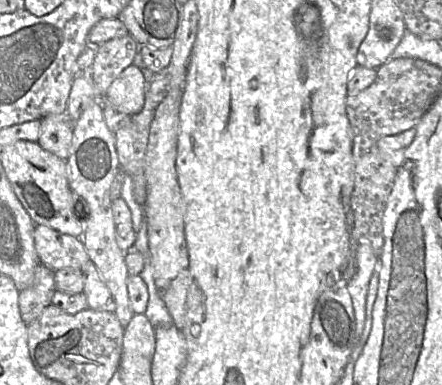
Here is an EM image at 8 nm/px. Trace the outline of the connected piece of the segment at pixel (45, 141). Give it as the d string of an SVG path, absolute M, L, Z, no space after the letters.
M48 115L41 120L37 143L57 157L67 160L73 137L73 123L63 115Z

